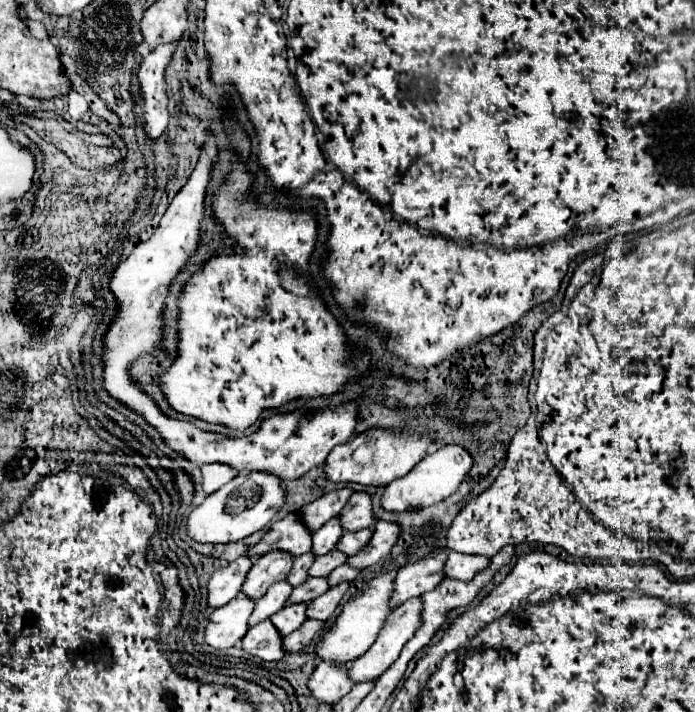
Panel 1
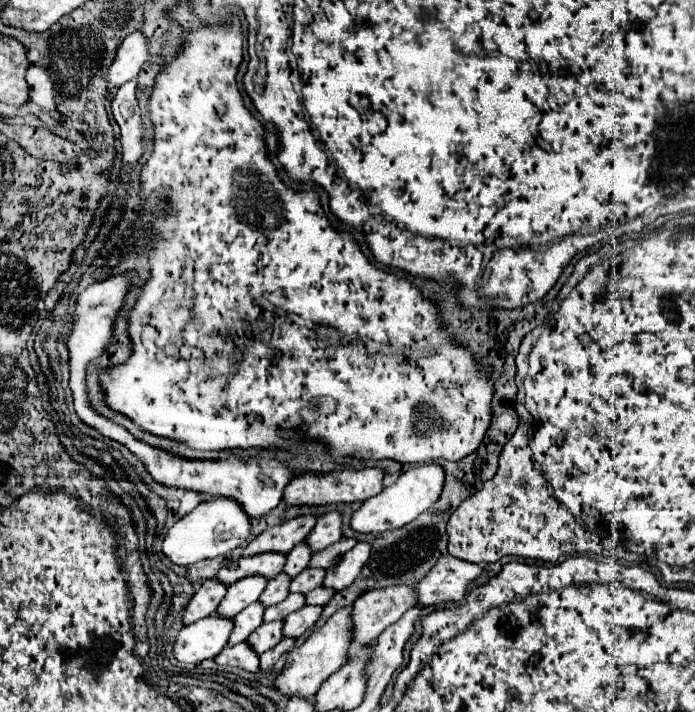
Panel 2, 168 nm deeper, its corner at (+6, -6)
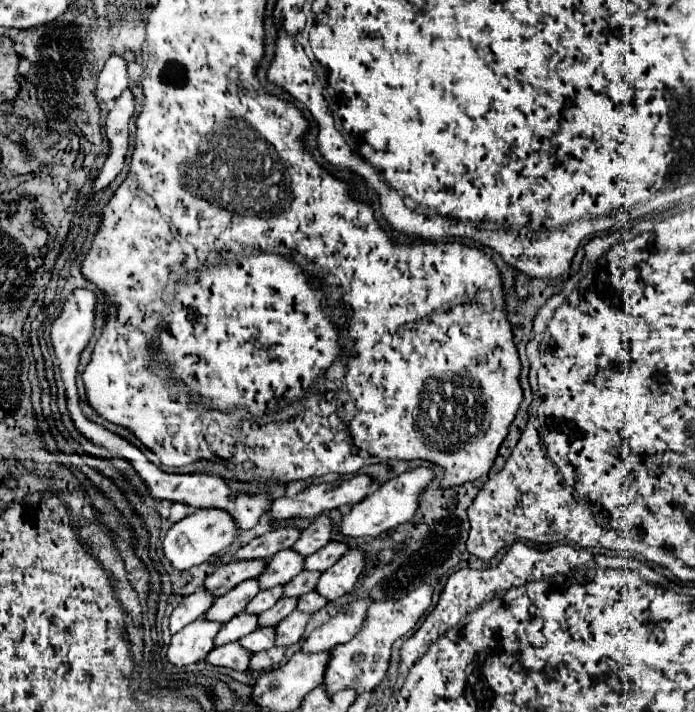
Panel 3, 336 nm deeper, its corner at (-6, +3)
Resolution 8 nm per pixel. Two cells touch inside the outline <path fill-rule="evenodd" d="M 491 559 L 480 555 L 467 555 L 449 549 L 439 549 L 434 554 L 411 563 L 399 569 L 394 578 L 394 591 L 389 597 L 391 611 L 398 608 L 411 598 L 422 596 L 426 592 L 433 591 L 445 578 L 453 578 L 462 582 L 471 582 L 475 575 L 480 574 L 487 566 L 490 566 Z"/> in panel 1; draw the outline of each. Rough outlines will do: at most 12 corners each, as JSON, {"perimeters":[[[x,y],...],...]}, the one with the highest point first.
{"perimeters":[[[447,549],[399,569],[391,611],[445,579]],[[447,549],[443,574],[471,582],[491,559]]]}

